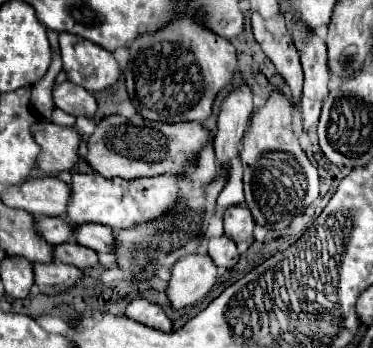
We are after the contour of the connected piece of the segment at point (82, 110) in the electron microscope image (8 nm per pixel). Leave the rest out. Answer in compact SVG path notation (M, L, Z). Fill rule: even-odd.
M65 81L53 85L53 103L65 113L71 113L75 117L93 117L97 111L95 97L89 91L83 91L83 87Z

